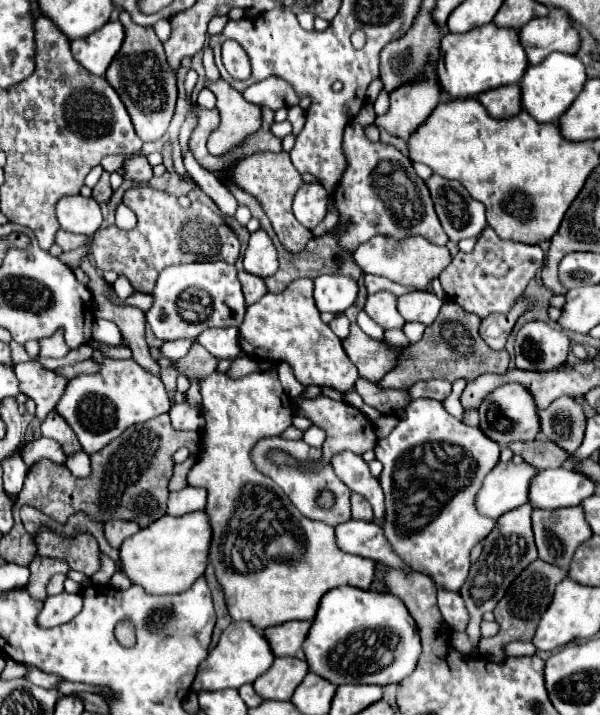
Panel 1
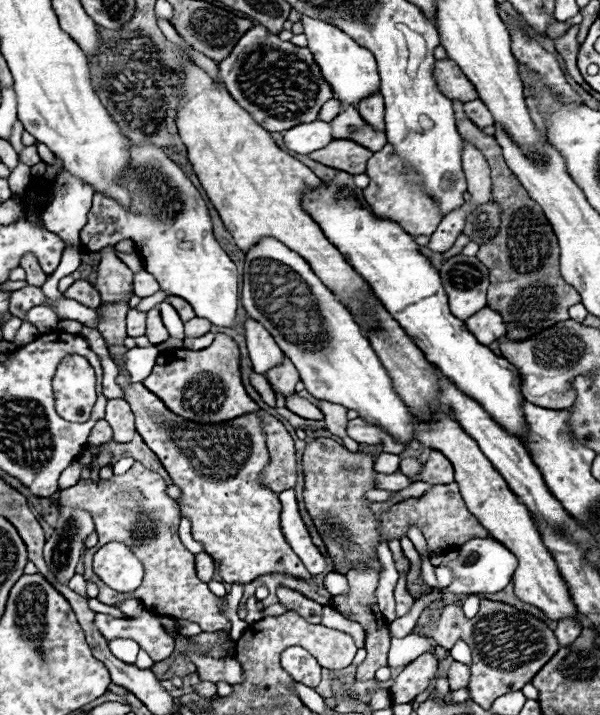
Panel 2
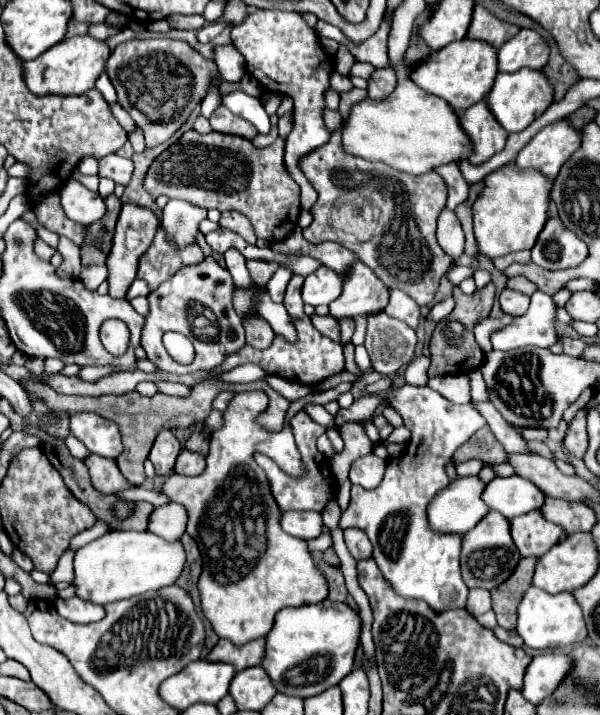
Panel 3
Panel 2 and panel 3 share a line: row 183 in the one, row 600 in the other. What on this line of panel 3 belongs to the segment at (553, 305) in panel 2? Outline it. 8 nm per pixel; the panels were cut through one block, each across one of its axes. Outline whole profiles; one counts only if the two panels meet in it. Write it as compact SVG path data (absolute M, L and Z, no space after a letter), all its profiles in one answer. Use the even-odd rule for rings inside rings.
M520 558L516 572L512 572L512 576L500 584L500 588L492 590L492 610L496 612L498 624L506 630L516 628L516 606L532 582L534 564L536 558Z

